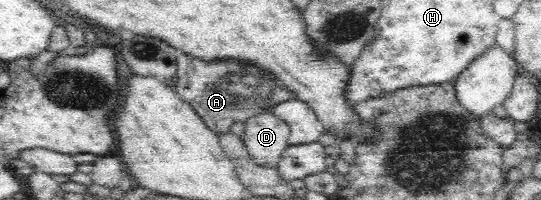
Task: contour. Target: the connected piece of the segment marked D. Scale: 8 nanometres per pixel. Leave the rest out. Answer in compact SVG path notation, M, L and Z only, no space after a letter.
M263 113L245 122L243 143L257 165L276 168L290 146L290 127L272 113Z

